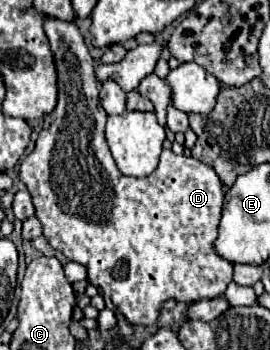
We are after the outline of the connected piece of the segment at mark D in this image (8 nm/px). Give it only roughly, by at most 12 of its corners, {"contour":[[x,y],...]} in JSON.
{"contour":[[43,17],[57,105],[19,179],[43,237],[131,325],[219,297],[225,187],[117,169],[95,63]]}

